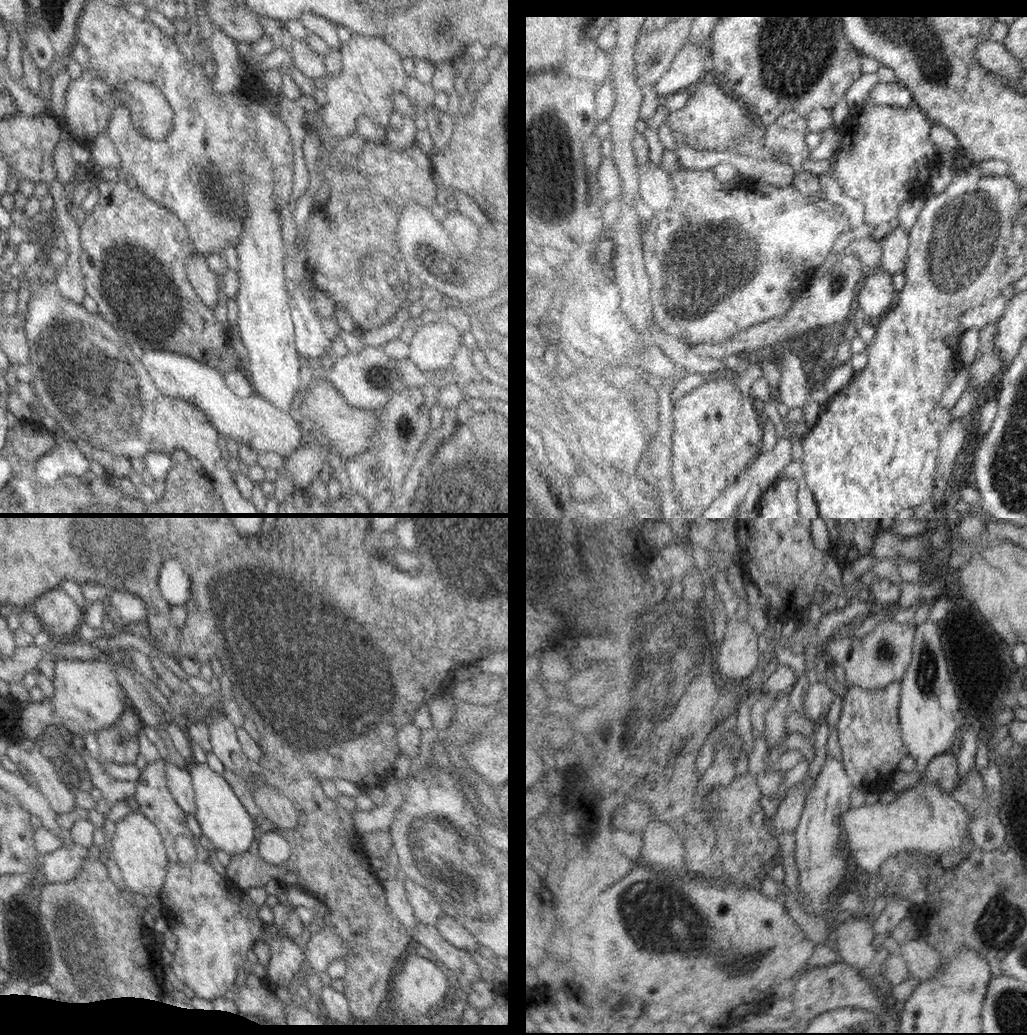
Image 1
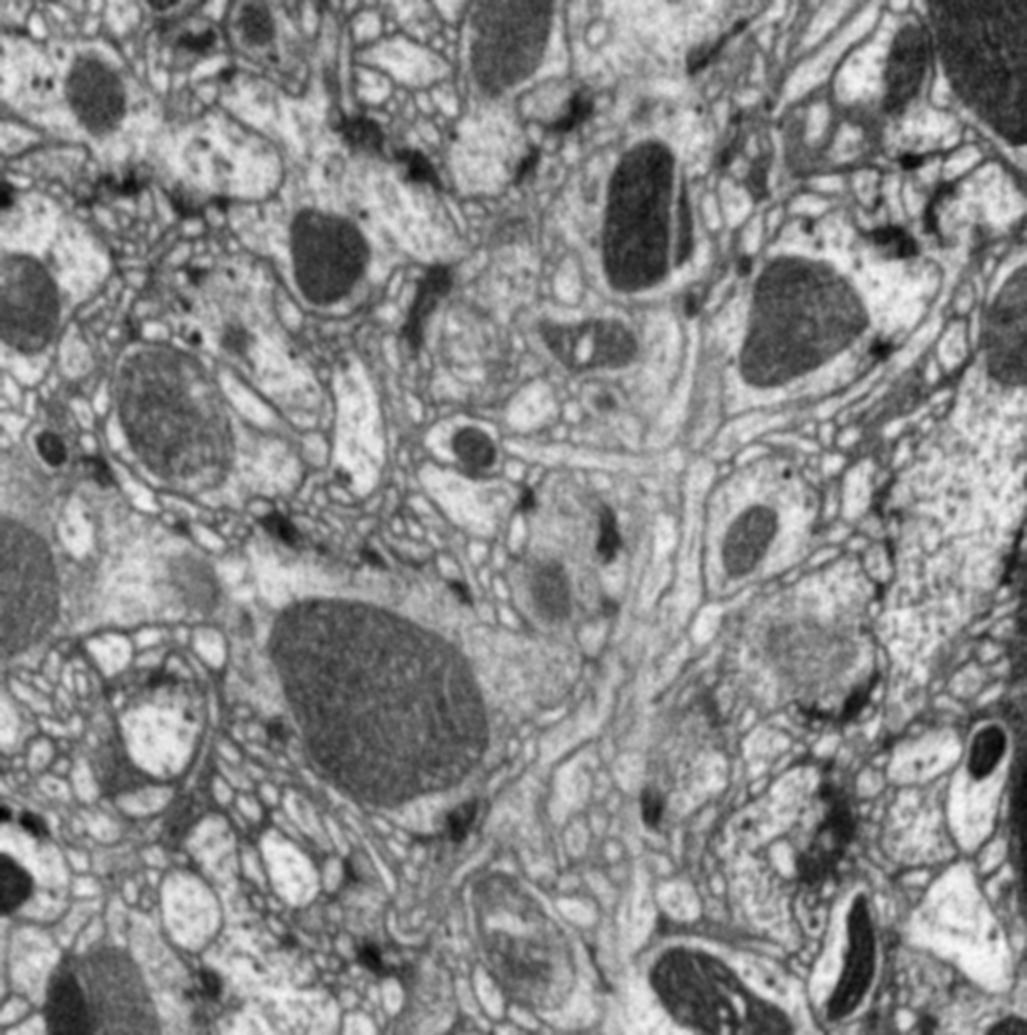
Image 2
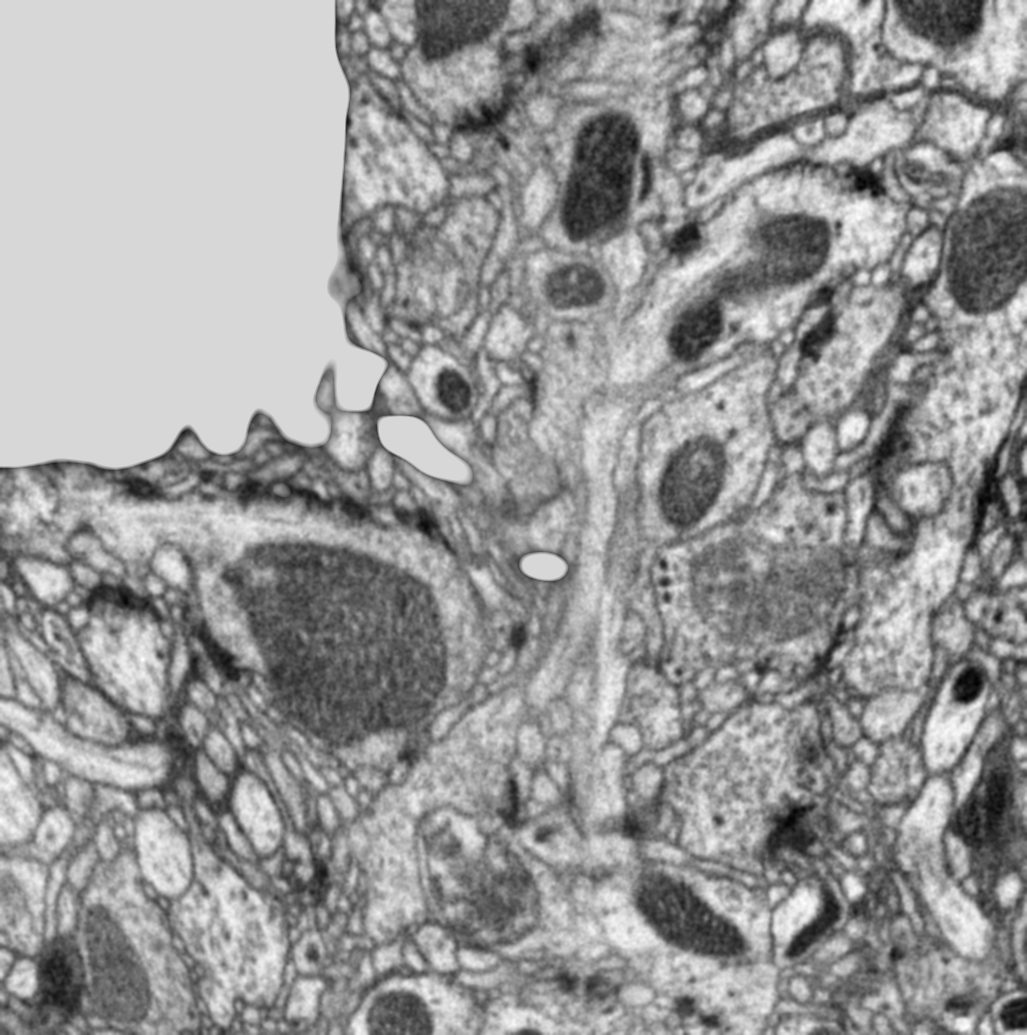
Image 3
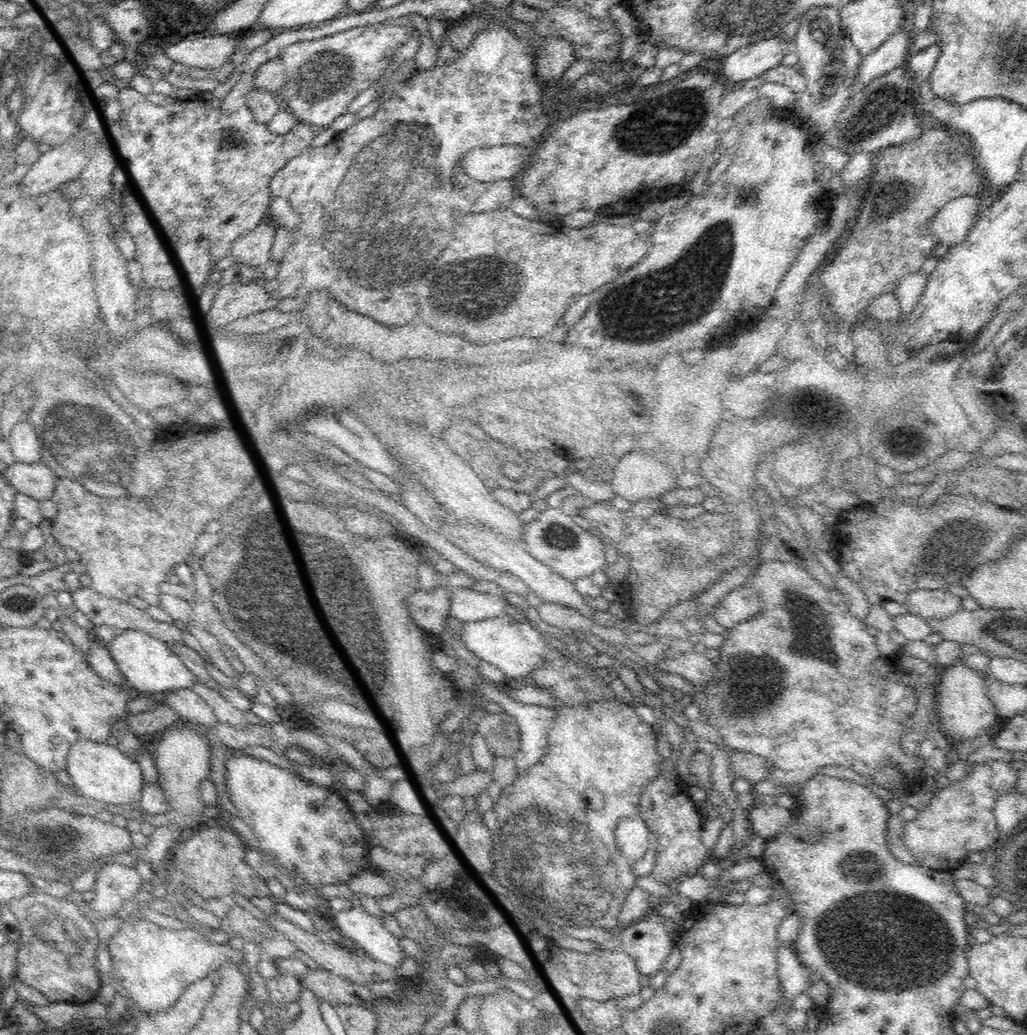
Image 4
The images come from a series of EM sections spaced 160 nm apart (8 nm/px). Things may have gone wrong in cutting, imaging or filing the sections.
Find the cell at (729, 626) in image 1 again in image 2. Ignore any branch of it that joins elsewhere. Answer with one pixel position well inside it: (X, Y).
(763, 741)

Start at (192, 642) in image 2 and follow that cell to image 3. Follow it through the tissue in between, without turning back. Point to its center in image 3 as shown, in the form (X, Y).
(169, 563)

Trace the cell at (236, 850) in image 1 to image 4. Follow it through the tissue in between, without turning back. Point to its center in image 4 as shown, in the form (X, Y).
(150, 668)

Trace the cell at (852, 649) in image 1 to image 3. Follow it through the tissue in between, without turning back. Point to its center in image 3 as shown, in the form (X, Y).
(886, 718)

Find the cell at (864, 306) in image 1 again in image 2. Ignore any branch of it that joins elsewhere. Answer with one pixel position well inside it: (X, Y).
(952, 351)

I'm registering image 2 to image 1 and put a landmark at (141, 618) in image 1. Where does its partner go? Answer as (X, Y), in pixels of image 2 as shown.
(203, 659)

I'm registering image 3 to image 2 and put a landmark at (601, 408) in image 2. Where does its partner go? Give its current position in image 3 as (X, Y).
(556, 344)

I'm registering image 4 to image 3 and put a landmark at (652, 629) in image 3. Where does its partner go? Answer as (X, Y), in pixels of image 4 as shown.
(332, 316)

